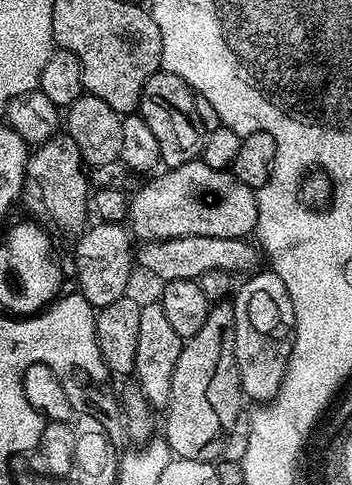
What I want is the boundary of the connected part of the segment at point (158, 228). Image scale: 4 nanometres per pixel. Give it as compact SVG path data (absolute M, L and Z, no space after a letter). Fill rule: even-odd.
M197 158L161 173L161 176L148 178L153 180L145 184L143 181L128 201L126 220L131 235L137 241L169 240L183 236L239 240L255 233L258 218L256 192L238 182L231 171L214 170Z

